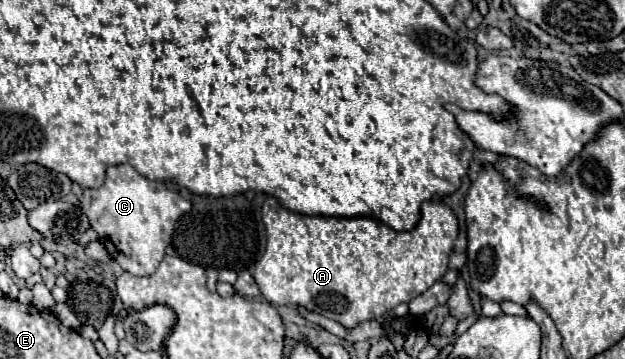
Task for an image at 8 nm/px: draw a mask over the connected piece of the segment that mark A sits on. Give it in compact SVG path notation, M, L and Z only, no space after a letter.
M276 198L264 200L262 222L266 226L266 250L252 272L262 296L274 306L306 306L308 310L332 318L346 328L380 318L398 304L414 300L414 296L438 282L448 270L448 258L458 236L458 220L454 212L438 200L430 200L422 206L422 218L410 232L396 232L386 224L374 222L372 218L296 214L282 210Z

